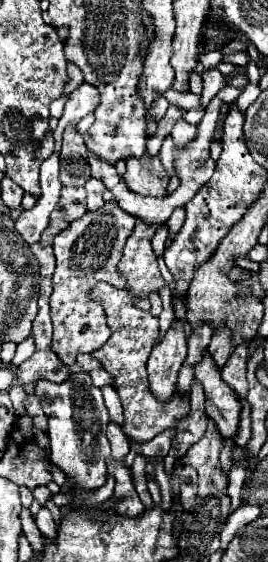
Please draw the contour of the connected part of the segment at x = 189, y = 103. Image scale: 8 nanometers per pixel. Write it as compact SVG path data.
M169 89L165 93L163 93L162 96L165 97L170 104L177 105L184 110L196 108L200 104L200 95L195 95L192 92L183 94Z

